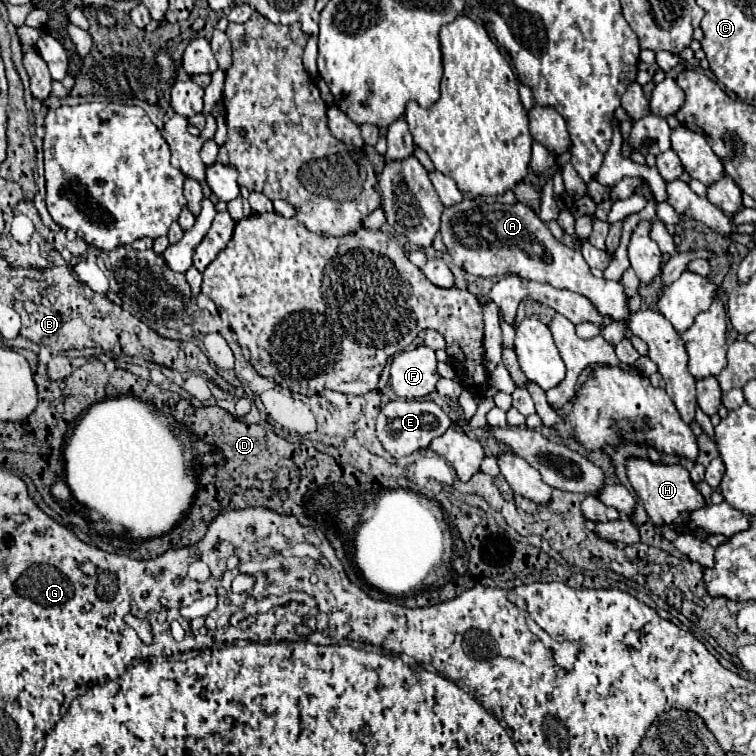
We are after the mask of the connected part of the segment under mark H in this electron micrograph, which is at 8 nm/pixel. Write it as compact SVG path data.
M632 458L628 460L628 480L636 494L640 496L650 520L660 526L660 522L684 522L688 518L688 510L696 510L696 506L706 506L704 496L692 484L688 470L682 466L662 466L652 464L648 460Z

